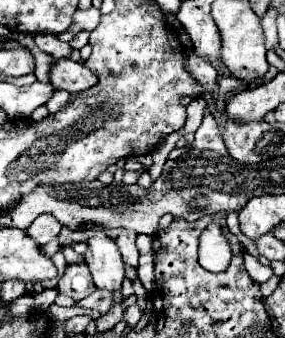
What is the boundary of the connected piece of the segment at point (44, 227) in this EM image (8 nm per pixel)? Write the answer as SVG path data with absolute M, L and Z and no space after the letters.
M45 213L45 215L39 215L39 217L33 221L33 225L27 229L27 235L33 237L39 245L43 245L43 243L55 239L55 237L59 235L59 231L61 231L59 221L57 221L53 215Z

